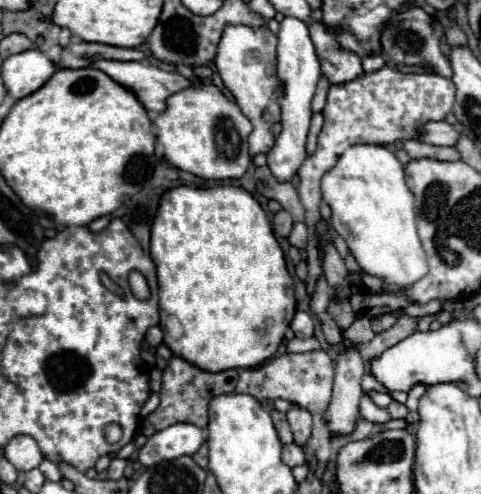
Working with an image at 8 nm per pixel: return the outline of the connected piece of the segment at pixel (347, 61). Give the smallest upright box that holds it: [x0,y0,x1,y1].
[309,7,363,84]

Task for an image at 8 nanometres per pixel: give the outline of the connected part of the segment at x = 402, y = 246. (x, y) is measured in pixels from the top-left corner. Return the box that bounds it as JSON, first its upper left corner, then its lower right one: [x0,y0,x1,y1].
[321,144,427,294]

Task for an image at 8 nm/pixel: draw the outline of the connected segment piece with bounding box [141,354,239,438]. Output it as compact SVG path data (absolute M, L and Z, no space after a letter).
M171 356L171 360L167 362L167 368L163 370L163 386L161 386L161 404L157 406L155 412L151 412L145 420L143 420L143 426L141 426L141 432L149 438L151 434L171 426L171 424L177 424L177 422L191 422L199 428L205 428L207 426L207 404L213 396L219 396L219 394L231 394L237 386L237 380L239 380L239 370L223 370L223 372L207 372L207 370L201 370L193 364L189 364L187 360L179 358L179 356Z

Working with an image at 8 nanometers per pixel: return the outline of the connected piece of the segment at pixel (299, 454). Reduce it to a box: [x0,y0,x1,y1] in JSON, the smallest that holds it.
[283,442,305,468]

